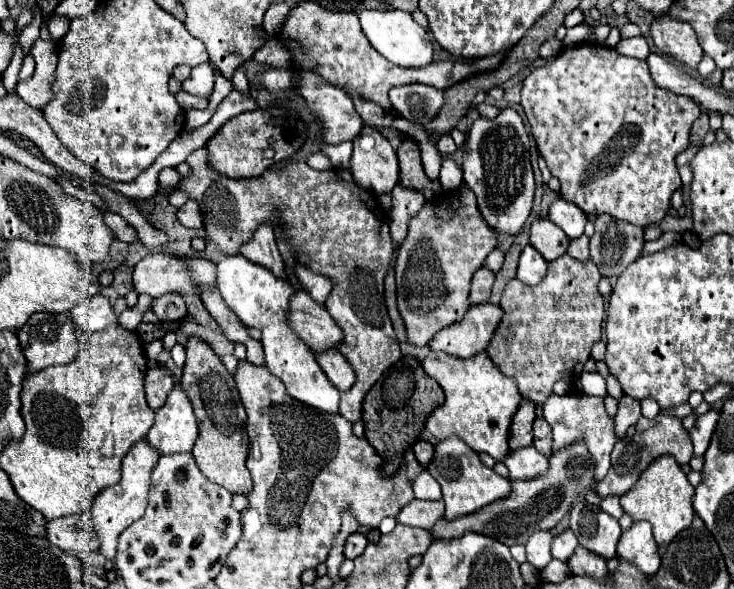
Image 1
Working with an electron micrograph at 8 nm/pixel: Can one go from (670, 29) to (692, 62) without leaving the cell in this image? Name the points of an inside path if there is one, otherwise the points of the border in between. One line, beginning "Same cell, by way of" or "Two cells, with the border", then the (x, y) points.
Same cell, by way of (686, 46)

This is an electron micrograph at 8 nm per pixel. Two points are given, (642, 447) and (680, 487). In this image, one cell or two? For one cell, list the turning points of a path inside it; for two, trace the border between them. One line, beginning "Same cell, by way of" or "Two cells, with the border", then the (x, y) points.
Two cells, with the border (620, 495), (631, 491), (640, 479), (640, 476), (647, 471), (648, 466), (655, 459), (659, 459), (660, 456), (671, 456), (681, 465)

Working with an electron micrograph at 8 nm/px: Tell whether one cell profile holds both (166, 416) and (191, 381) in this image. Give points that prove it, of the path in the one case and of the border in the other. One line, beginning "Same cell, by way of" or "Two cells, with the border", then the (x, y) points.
Two cells, with the border (180, 383), (192, 403), (199, 428), (198, 439), (194, 444), (192, 453)

